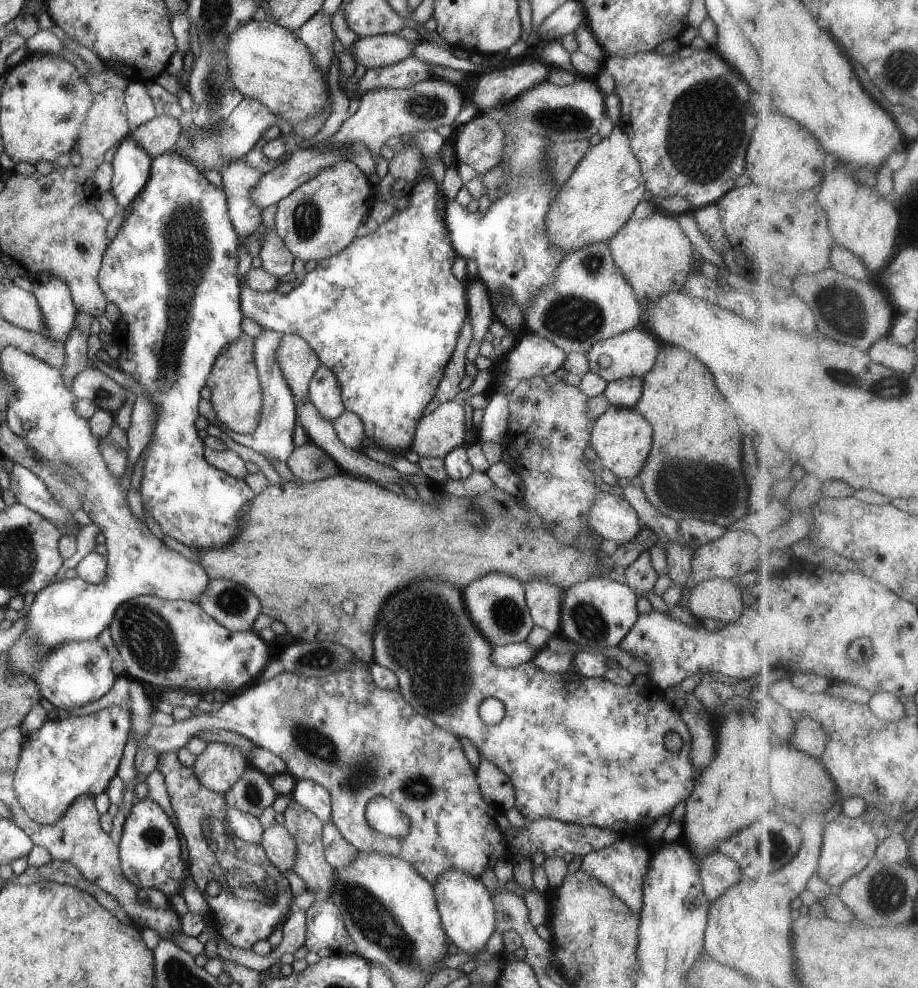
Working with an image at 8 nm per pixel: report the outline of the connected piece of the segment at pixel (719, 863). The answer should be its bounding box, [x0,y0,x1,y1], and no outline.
[699,851,742,902]

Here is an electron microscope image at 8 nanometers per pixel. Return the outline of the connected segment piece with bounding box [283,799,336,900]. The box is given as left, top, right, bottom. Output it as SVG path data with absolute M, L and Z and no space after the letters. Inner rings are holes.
M292 799L288 810L283 813L286 819L283 825L296 842L296 864L294 872L303 880L306 890L314 890L318 899L328 900L332 896L336 870L328 864L325 858L322 829L323 824L312 812L302 808L301 804Z

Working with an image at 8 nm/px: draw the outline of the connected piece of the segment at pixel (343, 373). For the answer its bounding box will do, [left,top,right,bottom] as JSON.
[239,175,468,455]

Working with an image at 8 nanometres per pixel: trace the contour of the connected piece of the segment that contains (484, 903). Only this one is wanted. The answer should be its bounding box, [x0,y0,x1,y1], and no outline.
[433,870,496,958]

